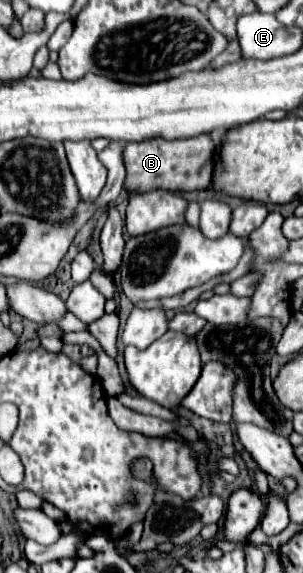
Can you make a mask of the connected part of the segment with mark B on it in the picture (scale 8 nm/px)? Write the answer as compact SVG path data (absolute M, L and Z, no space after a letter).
M198 135L192 139L150 139L140 143L126 143L122 159L126 165L126 189L132 191L200 191L212 183L212 153L216 143L210 135Z

